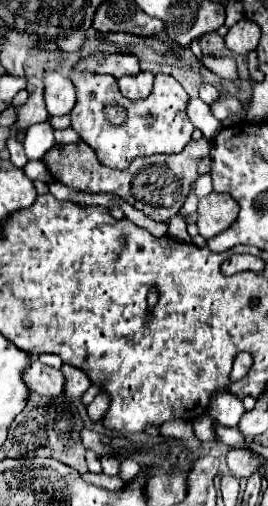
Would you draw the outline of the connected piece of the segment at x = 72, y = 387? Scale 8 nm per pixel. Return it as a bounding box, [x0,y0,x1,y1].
[61,364,91,400]

